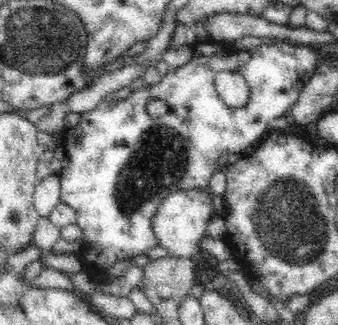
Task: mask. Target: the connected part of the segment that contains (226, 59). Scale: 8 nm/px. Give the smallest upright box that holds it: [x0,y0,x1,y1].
[58,40,322,280]

